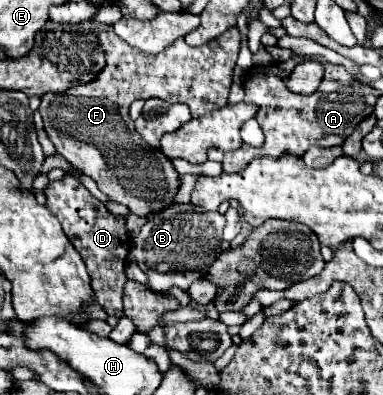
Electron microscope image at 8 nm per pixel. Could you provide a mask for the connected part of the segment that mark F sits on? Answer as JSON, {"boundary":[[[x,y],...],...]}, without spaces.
{"boundary":[[[230,28],[226,34],[198,48],[188,46],[180,38],[160,54],[140,52],[122,42],[112,30],[100,32],[98,38],[106,52],[106,68],[98,78],[90,84],[74,86],[66,94],[44,94],[38,110],[44,120],[44,130],[60,156],[96,180],[98,188],[110,200],[128,206],[136,216],[148,218],[174,204],[180,178],[162,152],[150,150],[134,134],[128,108],[136,98],[148,100],[148,92],[170,92],[170,102],[186,104],[194,118],[226,106],[240,50],[240,32],[238,28]]]}

